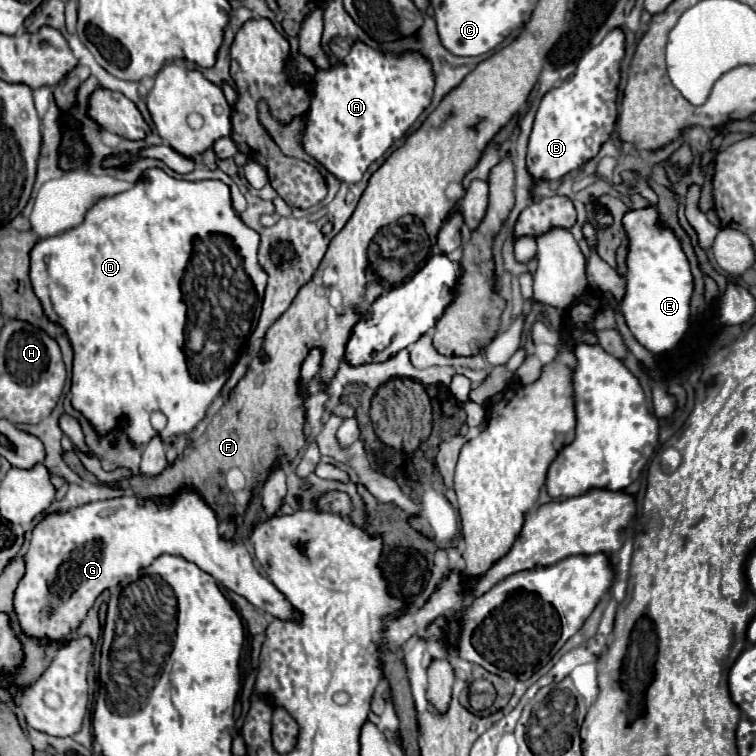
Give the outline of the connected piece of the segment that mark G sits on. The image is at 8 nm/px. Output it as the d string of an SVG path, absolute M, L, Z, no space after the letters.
M184 488L174 498L162 498L158 502L140 500L134 494L126 494L122 498L104 502L88 502L66 512L44 514L44 518L32 528L30 548L24 554L26 572L14 592L14 612L22 632L30 638L36 638L42 646L56 640L70 640L104 590L116 586L122 578L132 576L140 568L146 568L154 558L162 554L184 556L186 560L208 572L212 578L216 578L224 588L244 596L252 606L270 612L272 616L278 616L282 620L298 618L298 612L288 604L284 594L280 594L278 588L254 566L254 560L244 544L228 542L218 534L218 518L214 510L210 510L210 506L202 500L202 496L198 496L190 488Z

